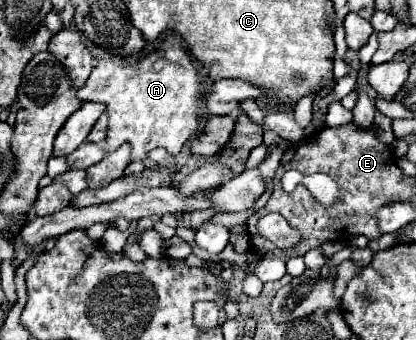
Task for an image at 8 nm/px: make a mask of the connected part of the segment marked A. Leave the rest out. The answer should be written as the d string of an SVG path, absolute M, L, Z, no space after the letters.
M168 31L166 37L158 39L156 49L146 53L142 61L128 63L124 57L112 53L96 59L86 85L76 91L76 97L106 105L106 151L116 151L122 143L130 143L132 159L138 161L142 161L154 147L164 147L170 155L176 155L196 133L204 103L200 101L200 73L174 31Z

